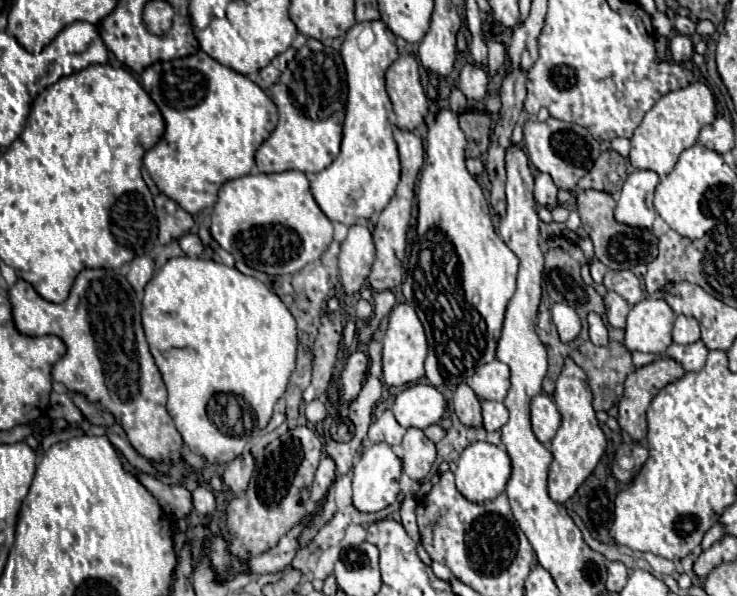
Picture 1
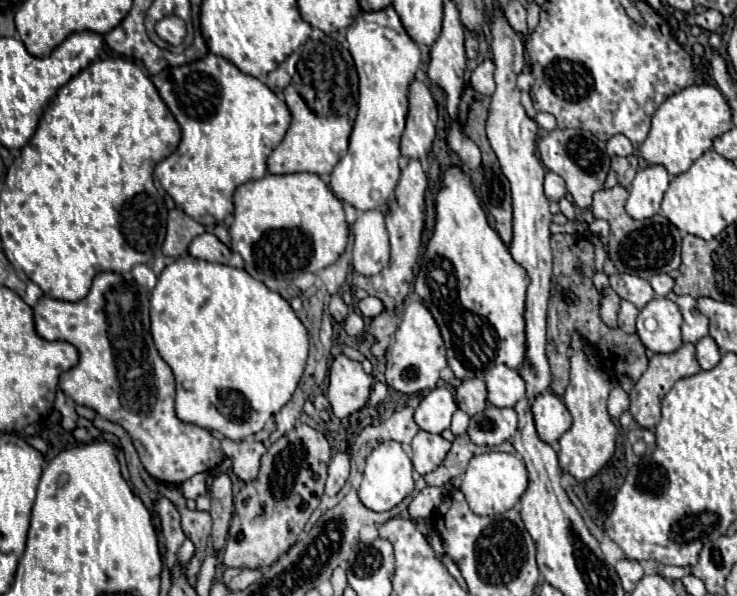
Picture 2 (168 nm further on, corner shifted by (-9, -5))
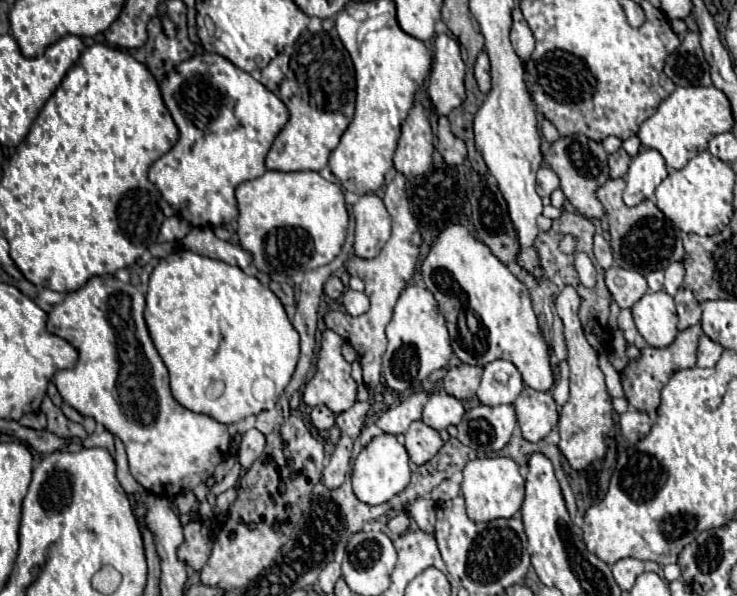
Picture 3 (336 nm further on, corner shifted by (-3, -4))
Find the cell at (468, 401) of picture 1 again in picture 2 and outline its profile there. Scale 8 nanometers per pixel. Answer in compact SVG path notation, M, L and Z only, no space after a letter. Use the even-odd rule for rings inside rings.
M473 377L473 379L463 379L461 385L455 391L455 399L461 411L465 411L467 415L475 415L481 413L487 405L487 389L485 389L485 381Z

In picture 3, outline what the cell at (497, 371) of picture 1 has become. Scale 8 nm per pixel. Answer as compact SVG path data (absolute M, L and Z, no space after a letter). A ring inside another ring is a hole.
M507 360L489 362L483 370L481 386L477 390L477 398L485 406L513 404L515 398L523 390L523 380L519 370Z

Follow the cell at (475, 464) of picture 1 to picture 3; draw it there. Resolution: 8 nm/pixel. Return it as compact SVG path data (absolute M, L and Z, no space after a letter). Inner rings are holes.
M505 456L497 458L475 458L463 468L461 494L467 502L467 514L475 522L489 522L495 518L511 518L519 512L525 496L525 480L519 466Z

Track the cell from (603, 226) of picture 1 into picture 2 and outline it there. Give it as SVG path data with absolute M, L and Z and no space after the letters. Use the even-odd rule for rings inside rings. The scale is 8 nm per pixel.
M617 185L613 189L599 189L593 195L593 215L605 219L611 225L609 235L609 257L615 263L617 271L651 279L659 273L673 273L681 265L681 233L679 229L663 215L655 215L647 221L635 221L625 213L625 201L629 193L625 187Z

